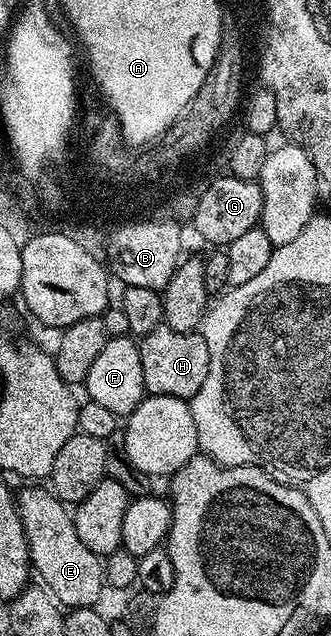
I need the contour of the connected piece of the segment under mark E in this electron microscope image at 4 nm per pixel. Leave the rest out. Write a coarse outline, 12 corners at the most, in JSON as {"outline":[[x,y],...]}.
{"outline":[[42,484],[16,494],[30,564],[63,607],[97,607],[104,562]]}

